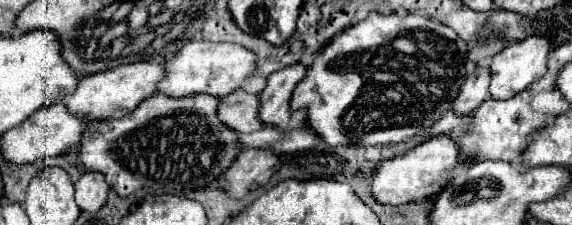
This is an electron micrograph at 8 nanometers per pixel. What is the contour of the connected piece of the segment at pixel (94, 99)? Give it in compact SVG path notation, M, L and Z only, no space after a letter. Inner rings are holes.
M150 61L150 63L120 65L110 71L82 77L76 91L64 97L64 105L68 105L72 113L80 113L90 119L118 119L134 111L138 103L142 103L142 99L154 95L158 91L158 83L162 81L162 77L166 77L166 69L162 63Z

